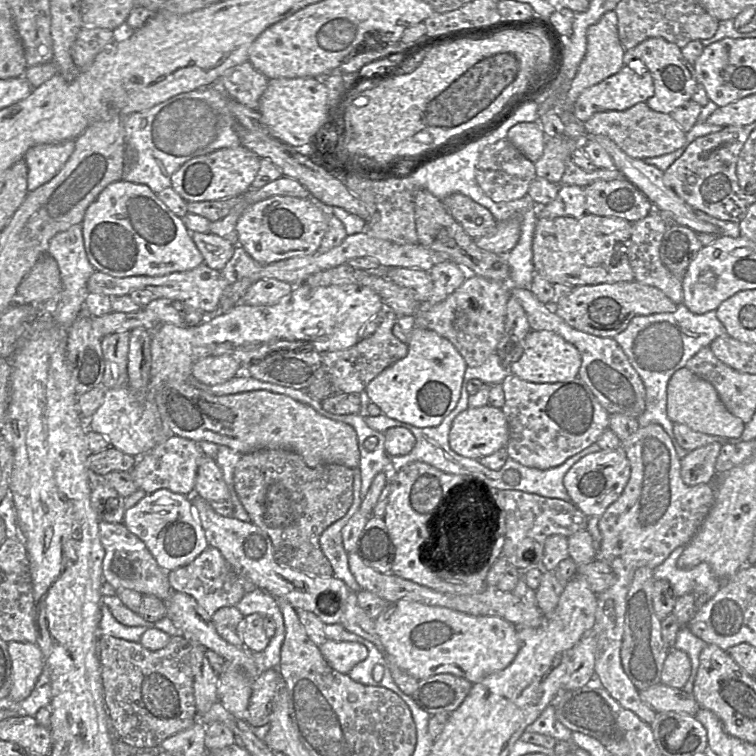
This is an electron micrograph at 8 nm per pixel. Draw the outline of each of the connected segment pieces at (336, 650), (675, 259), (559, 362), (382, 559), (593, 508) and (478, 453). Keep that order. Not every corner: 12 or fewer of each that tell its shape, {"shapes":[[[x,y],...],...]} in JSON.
{"shapes":[[[326,640],[319,650],[345,675],[368,656],[356,642]],[[671,223],[660,258],[683,279],[702,247],[695,231]],[[530,331],[509,373],[532,383],[577,377],[581,355],[551,331]],[[369,517],[356,553],[391,573],[395,548],[383,517]],[[621,449],[578,460],[563,485],[587,517],[600,517],[624,490]],[[467,408],[448,436],[457,454],[479,460],[505,448],[501,408]]]}

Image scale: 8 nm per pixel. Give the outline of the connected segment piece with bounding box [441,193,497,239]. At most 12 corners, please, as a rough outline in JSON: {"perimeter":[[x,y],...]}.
{"perimeter":[[471,198],[441,200],[472,239],[490,235],[497,221]]}

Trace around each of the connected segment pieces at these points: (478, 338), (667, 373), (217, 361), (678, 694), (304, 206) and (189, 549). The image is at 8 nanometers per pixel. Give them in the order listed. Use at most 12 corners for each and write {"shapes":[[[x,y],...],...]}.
{"shapes":[[[468,275],[415,315],[467,366],[480,366],[504,334],[508,282]],[[716,310],[635,316],[613,337],[639,374],[639,426],[672,432],[669,379],[725,334]],[[229,355],[209,356],[192,367],[207,385],[227,382],[241,372]],[[662,683],[639,691],[656,713],[692,716],[700,709],[692,694]],[[311,196],[248,207],[238,245],[261,264],[314,254],[328,214]],[[160,489],[123,524],[166,572],[209,546],[190,496]]]}

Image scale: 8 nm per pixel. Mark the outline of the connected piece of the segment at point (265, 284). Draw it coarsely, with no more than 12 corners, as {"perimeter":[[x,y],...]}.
{"perimeter":[[277,279],[254,282],[241,303],[273,305],[294,285]]}

